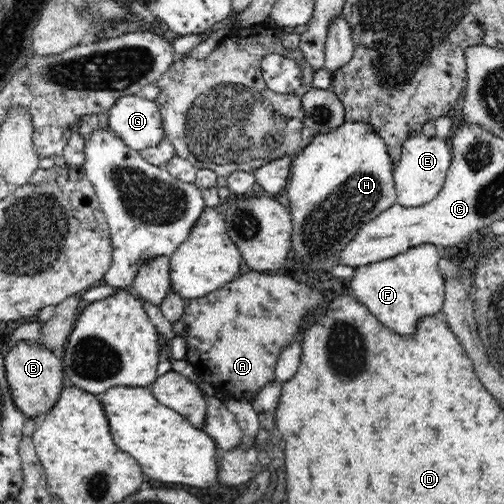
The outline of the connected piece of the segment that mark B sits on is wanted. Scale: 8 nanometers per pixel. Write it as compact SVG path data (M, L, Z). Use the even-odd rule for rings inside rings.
M28 340L16 341L4 356L4 365L14 405L27 417L40 418L56 404L64 384L65 366L50 347Z

